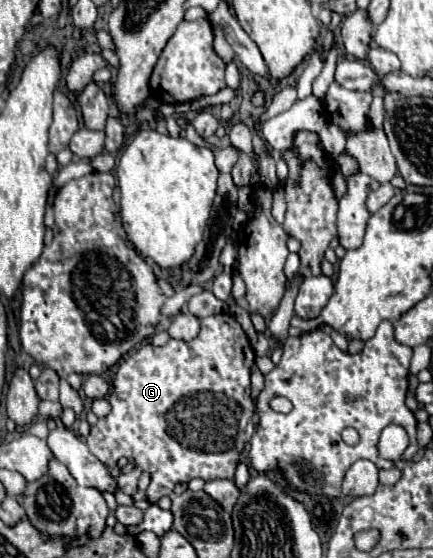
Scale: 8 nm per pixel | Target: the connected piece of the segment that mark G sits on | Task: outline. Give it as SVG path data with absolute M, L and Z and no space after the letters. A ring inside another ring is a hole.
M229 311L201 319L199 335L191 341L169 339L163 347L143 345L119 363L109 395L111 413L99 419L87 437L91 453L103 463L117 463L121 457L131 457L139 471L151 475L147 489L149 503L157 503L163 495L171 495L177 483L187 483L195 477L203 481L233 479L241 453L255 433L255 403L249 389L253 363L253 347Z

